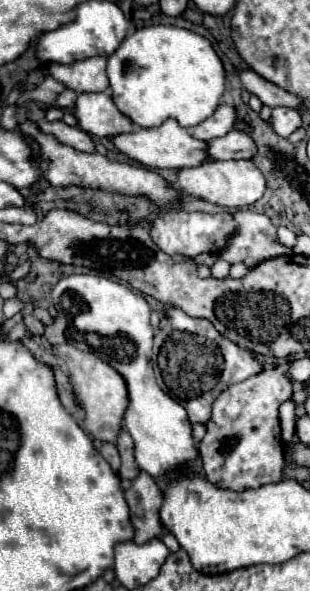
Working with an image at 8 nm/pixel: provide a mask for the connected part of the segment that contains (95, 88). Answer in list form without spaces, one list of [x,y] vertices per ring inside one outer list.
[[[94,56],[70,66],[50,64],[48,72],[52,78],[62,82],[74,92],[104,92],[110,88],[106,78],[106,58]]]

